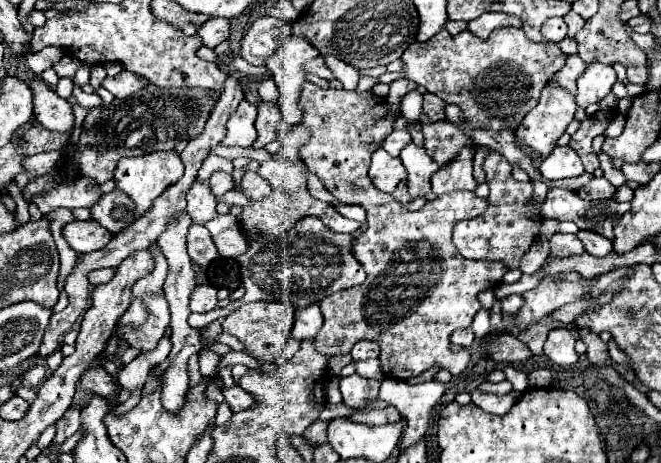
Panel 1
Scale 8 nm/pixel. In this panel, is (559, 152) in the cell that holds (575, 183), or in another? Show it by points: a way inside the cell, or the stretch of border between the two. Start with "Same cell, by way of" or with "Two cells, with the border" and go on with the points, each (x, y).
Two cells, with the border (547, 183), (551, 181), (578, 177), (581, 176), (585, 171)

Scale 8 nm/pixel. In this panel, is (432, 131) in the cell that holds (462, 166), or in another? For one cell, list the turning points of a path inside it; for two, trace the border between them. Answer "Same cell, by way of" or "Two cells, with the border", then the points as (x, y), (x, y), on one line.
Two cells, with the border (439, 169), (445, 169), (447, 166), (450, 166), (450, 163), (455, 161), (455, 158), (458, 158), (462, 149), (465, 149), (467, 146), (475, 152)

